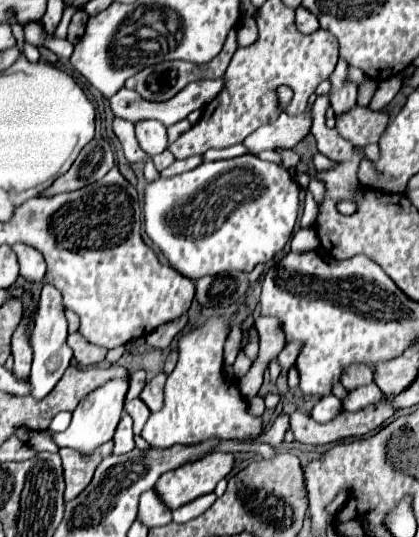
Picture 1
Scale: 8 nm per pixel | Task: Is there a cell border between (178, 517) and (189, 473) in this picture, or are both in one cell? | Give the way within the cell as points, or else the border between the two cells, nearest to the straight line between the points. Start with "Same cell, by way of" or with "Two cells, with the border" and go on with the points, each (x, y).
Two cells, with the border (172, 512), (181, 508), (183, 505), (186, 505), (187, 503), (194, 501), (197, 497), (200, 497), (201, 495), (206, 495), (207, 493), (214, 492)

